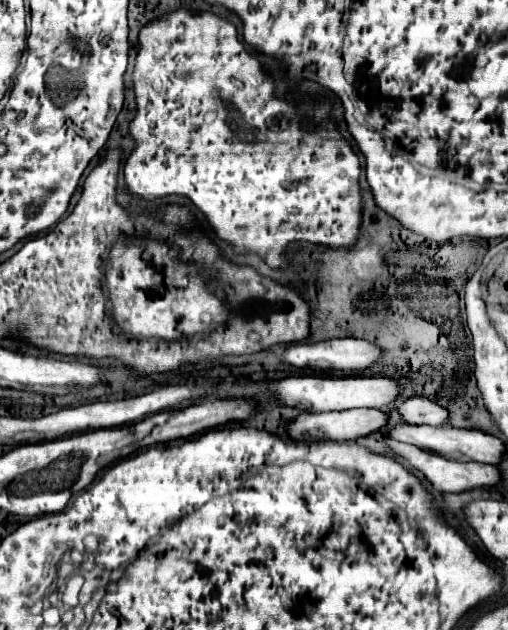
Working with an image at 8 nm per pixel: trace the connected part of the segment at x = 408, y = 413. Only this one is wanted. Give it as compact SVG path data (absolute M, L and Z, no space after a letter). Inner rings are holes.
M410 398L398 404L402 420L408 424L430 424L442 426L448 420L448 408L428 400L428 398Z

